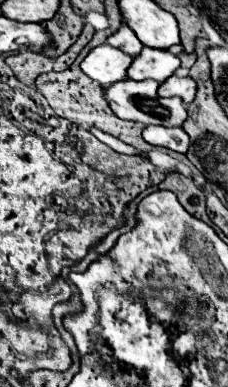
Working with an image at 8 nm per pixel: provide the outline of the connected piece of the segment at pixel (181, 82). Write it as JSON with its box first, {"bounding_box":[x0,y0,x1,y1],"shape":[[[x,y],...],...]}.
{"bounding_box":[160,74,196,102],"shape":[[[172,74],[162,86],[160,86],[160,96],[180,96],[184,102],[192,102],[196,96],[196,82],[192,78],[180,78]]]}

